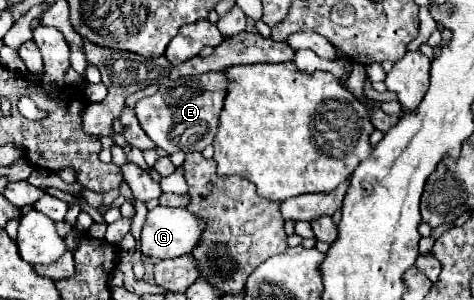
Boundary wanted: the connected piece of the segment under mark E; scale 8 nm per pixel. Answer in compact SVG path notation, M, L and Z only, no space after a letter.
M209 72L199 74L197 78L189 78L189 88L185 86L185 80L163 84L157 94L137 102L137 120L145 134L167 154L201 152L213 142L217 134L217 116L221 114L221 106L225 102L225 86L225 72Z

